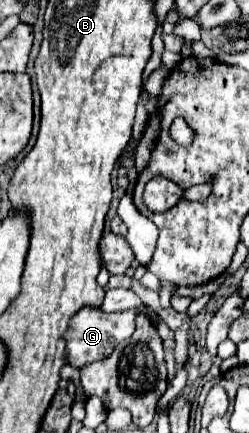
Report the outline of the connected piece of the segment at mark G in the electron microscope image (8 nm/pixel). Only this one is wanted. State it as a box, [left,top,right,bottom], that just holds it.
[66,308,136,368]

